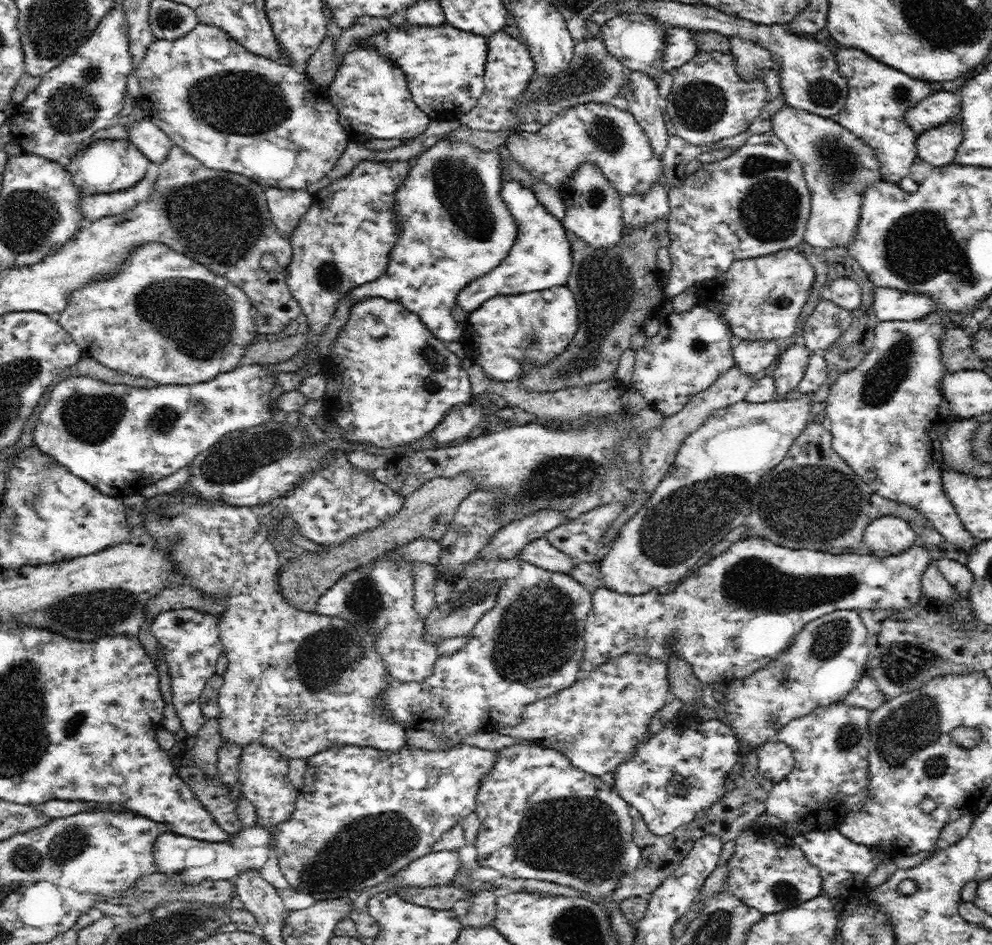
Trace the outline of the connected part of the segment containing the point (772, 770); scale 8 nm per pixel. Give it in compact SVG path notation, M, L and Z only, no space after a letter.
M776 739L766 742L757 750L758 771L774 784L786 778L794 768L795 758L792 749Z

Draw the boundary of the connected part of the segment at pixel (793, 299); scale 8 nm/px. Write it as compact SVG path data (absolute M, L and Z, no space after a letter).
M796 248L782 249L766 256L735 260L726 272L720 273L713 280L704 280L694 285L696 298L698 298L697 304L724 316L724 320L730 325L730 332L734 336L735 342L738 340L790 338L794 335L794 328L800 318L802 306L806 304L815 281L814 267L805 256L794 250Z

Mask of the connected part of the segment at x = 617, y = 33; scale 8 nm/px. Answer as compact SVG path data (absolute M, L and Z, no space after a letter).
M620 13L602 25L602 40L606 50L621 61L625 71L639 70L658 80L664 73L662 56L666 41L665 28L658 19L644 13Z

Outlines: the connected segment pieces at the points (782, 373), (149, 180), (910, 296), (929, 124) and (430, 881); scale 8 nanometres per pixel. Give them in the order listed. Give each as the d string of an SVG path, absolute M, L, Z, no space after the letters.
M801 341L788 347L778 356L778 367L773 378L776 386L776 400L786 399L789 392L796 391L803 380L809 363L809 350Z
M153 167L148 176L122 192L83 195L81 211L85 222L96 222L105 216L125 213L138 203L148 200L155 187L155 174Z
M874 286L873 309L878 321L911 321L935 312L936 303L930 295Z
M952 90L931 91L904 114L904 119L915 133L922 133L950 120L961 120L961 103Z
M442 850L417 858L391 879L401 888L448 885L456 881L461 864L459 852Z

